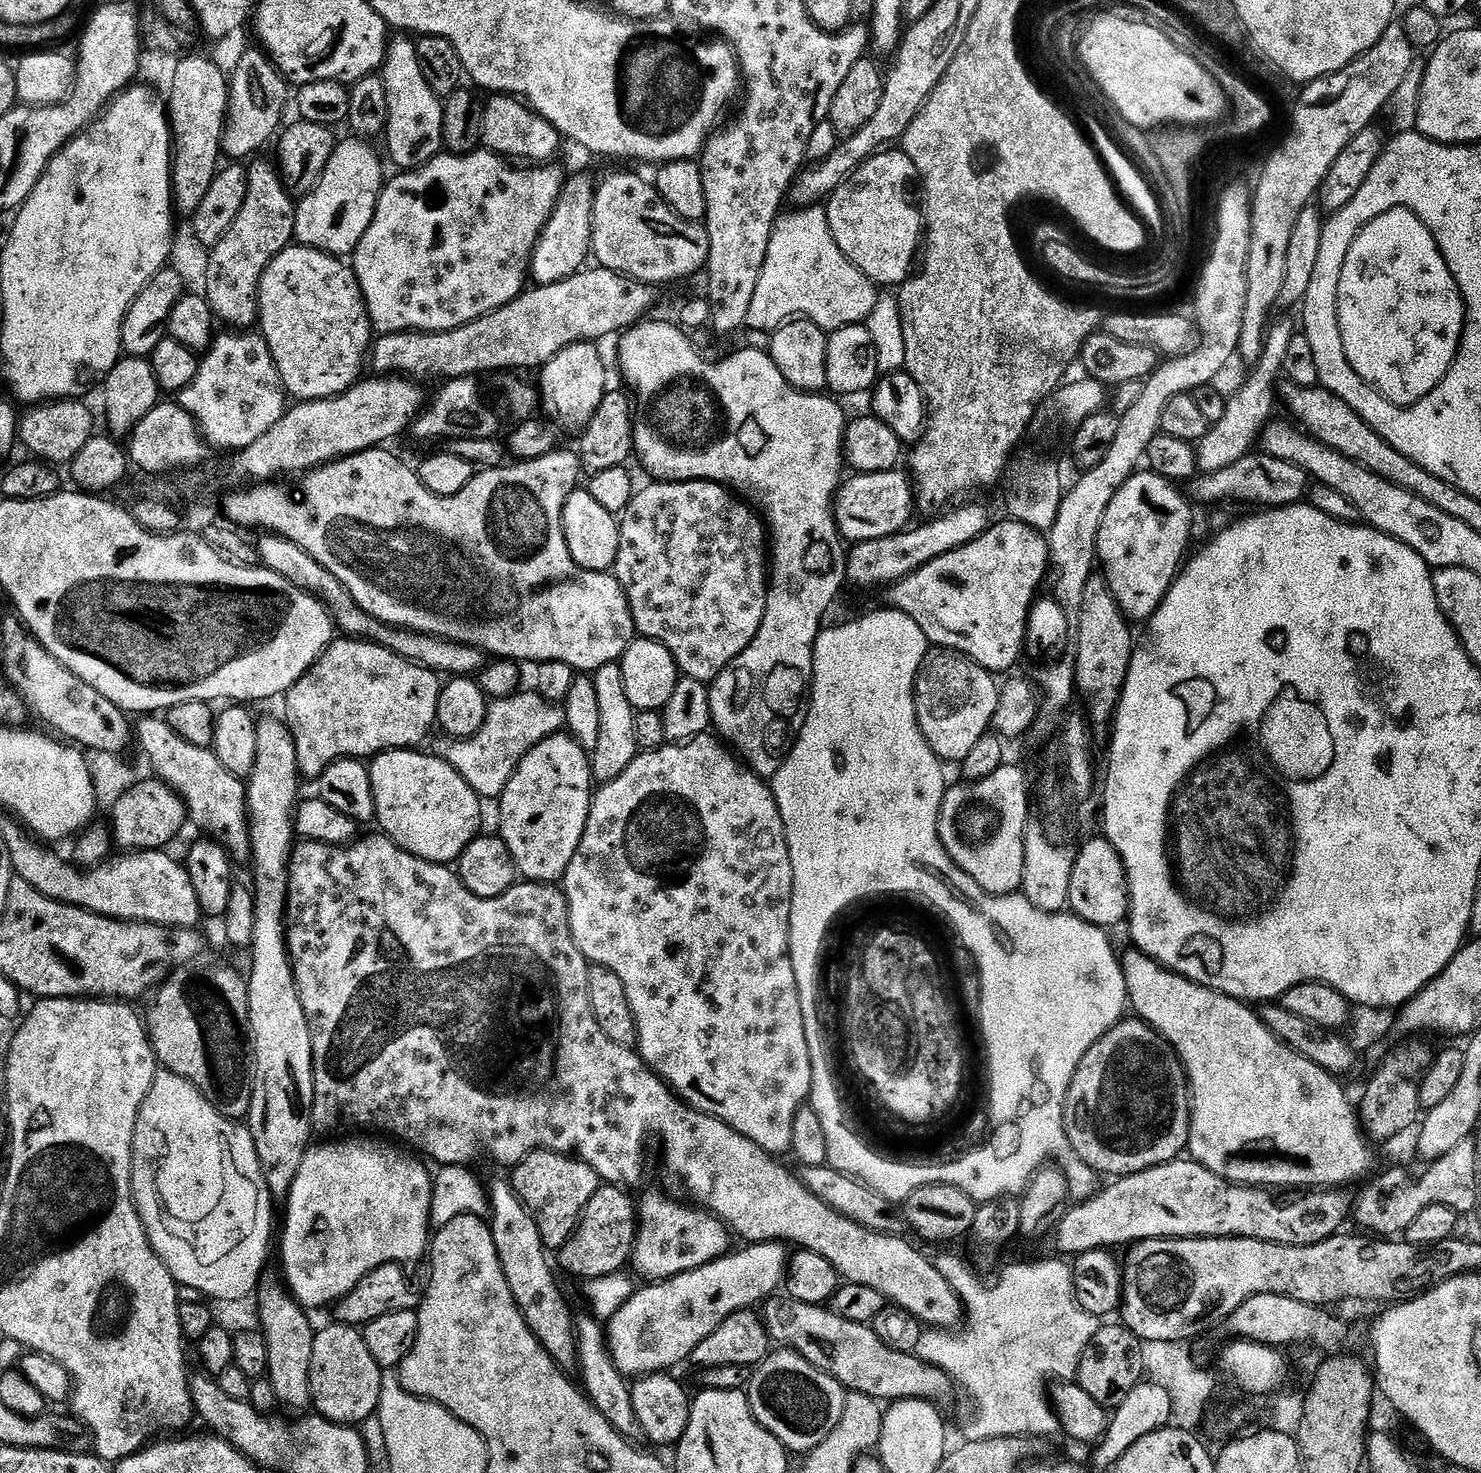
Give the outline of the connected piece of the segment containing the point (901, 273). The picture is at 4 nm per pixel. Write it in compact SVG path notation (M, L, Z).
M881 150L827 197L830 234L834 234L838 250L842 250L842 254L846 254L846 258L850 258L850 262L854 262L854 266L858 266L858 270L862 270L862 274L866 274L866 278L877 286L903 286L913 275L914 265L922 248L922 212L915 208L916 200L918 204L917 188L918 173L914 162L910 162L906 153L903 150Z

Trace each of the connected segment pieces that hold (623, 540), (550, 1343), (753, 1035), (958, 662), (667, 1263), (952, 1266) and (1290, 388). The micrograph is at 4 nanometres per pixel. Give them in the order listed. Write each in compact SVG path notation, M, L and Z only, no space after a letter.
M710 480L648 483L652 484L646 485L641 492L639 489L633 495L628 509L619 517L620 545L614 575L624 588L632 617L636 623L637 633L643 639L657 640L659 644L664 644L666 650L670 650L670 654L675 658L684 676L711 682L715 680L719 672L726 670L726 666L730 666L730 662L734 662L734 658L743 654L746 646L750 646L750 642L754 642L758 634L758 626L762 626L762 618L768 609L768 589L770 587L770 536L766 531L765 521L739 495L733 494L723 484L713 484Z
M507 1179L494 1181L487 1193L490 1201L492 1244L498 1250L498 1262L502 1262L502 1274L506 1274L510 1294L514 1294L514 1302L520 1308L524 1321L528 1323L528 1329L535 1334L552 1361L564 1369L565 1373L575 1373L578 1357L574 1314L568 1310L560 1288L556 1285L556 1276L548 1261L550 1252L544 1247L538 1222L534 1222L534 1218L528 1213L528 1207L521 1202Z
M712 734L676 742L657 748L655 752L641 751L621 776L603 785L593 795L582 842L578 842L578 850L574 858L570 858L570 866L565 870L562 881L562 891L568 900L570 930L578 950L582 950L589 965L614 970L614 974L622 978L622 986L626 986L626 998L636 1023L638 1051L644 1063L684 1103L726 1122L735 1132L750 1138L750 1142L769 1154L791 1153L794 1118L798 1110L809 1103L812 1095L810 1046L806 1046L806 1022L802 1018L798 978L794 978L794 962L790 958L793 886L794 870L790 862L788 835L784 833L775 791L767 779L757 776L741 763Z
M940 650L925 663L916 675L916 721L930 746L930 750L942 762L959 762L974 750L978 738L989 735L992 728L992 719L998 710L1001 685L996 685L997 677L969 656L960 652Z
M648 1192L644 1197L639 1197L636 1245L630 1261L631 1271L637 1277L639 1277L638 1275L645 1276L643 1279L648 1282L669 1280L672 1276L677 1276L683 1272L693 1272L695 1268L701 1268L710 1262L719 1260L729 1251L728 1236L730 1237L730 1229L728 1225L723 1224L718 1217L712 1215L711 1212L704 1211L699 1206L684 1204L671 1200L664 1192Z
M960 1256L935 1257L936 1268L942 1278L950 1282L964 1306L969 1328L965 1327L955 1334L948 1330L924 1330L914 1352L921 1360L934 1362L936 1367L952 1377L953 1385L958 1386L959 1391L961 1388L968 1395L972 1403L972 1417L965 1422L964 1432L969 1441L1004 1439L1007 1436L1037 1438L1061 1435L1060 1419L1049 1400L1050 1382L1075 1381L1086 1346L1090 1346L1102 1324L1094 1314L1080 1308L1071 1263L1064 1258L1055 1259L1008 1264L997 1280L987 1280Z
M1291 382L1279 385L1278 396L1282 404L1284 400L1285 406L1292 411L1291 419L1313 440L1330 446L1330 450L1338 450L1338 454L1358 462L1366 470L1378 474L1378 478L1386 478L1386 482L1422 498L1422 502L1430 502L1430 506L1442 510L1442 514L1454 516L1457 496L1461 494L1459 486L1451 480L1443 480L1422 470L1422 466L1418 466L1418 462L1410 462L1406 454L1398 454L1398 450L1394 450L1390 442L1386 442L1374 429L1366 426L1366 422L1362 422L1362 418L1358 418L1358 414L1354 414L1354 410L1350 410L1350 406L1342 402L1342 398L1319 386L1303 388Z

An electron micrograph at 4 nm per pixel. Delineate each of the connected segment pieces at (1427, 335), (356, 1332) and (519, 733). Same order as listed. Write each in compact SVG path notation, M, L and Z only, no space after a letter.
M1395 208L1386 214L1376 216L1364 225L1354 238L1350 250L1342 266L1342 278L1338 282L1338 326L1342 330L1342 346L1346 350L1346 358L1350 366L1376 392L1381 392L1392 404L1399 408L1408 408L1416 404L1426 394L1430 394L1442 382L1442 378L1452 369L1456 361L1456 351L1460 348L1460 335L1464 333L1464 299L1460 297L1458 286L1454 282L1454 274L1450 274L1450 266L1446 266L1446 258L1440 252L1438 242L1432 231L1417 218L1408 208Z
M332 1322L329 1328L320 1328L314 1338L314 1355L310 1358L310 1386L312 1387L312 1408L325 1420L335 1424L360 1426L364 1420L377 1415L380 1395L384 1385L384 1372L374 1362L370 1350L366 1350L364 1333L351 1324Z
M521 690L506 700L492 700L488 706L482 730L465 740L453 740L441 735L434 748L435 755L445 760L485 801L495 801L506 790L506 782L516 772L517 766L546 738L565 731L565 709L559 704L546 702L535 690Z

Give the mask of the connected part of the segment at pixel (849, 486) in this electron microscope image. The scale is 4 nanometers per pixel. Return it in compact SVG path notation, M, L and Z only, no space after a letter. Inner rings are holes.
M893 470L890 472L862 472L853 475L853 480L845 479L841 483L840 491L836 493L836 525L840 534L849 545L865 544L871 540L885 540L896 532L905 531L913 523L912 512L917 511L916 490L914 481L907 471Z

